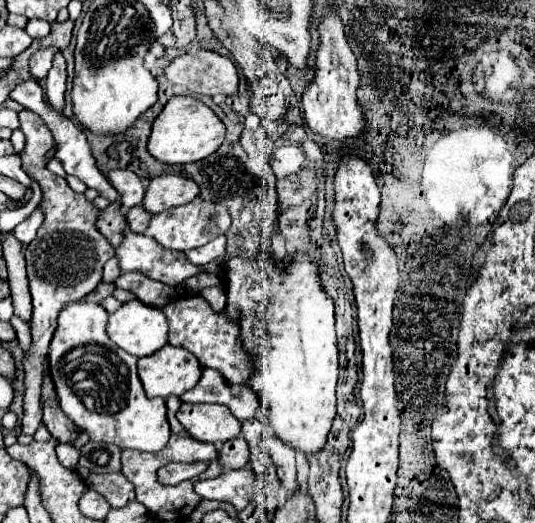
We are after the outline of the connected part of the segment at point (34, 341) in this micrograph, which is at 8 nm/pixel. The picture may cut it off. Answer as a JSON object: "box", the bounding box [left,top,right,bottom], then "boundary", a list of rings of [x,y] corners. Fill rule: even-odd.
{"box":[19,109,115,436],"boundary":[[[27,109],[19,113],[19,121],[21,121],[21,131],[25,133],[25,139],[27,139],[25,151],[21,153],[23,169],[41,185],[43,199],[39,205],[43,207],[43,213],[45,213],[45,221],[39,227],[37,237],[25,249],[29,289],[33,297],[33,317],[31,317],[31,347],[23,357],[25,394],[21,429],[23,433],[33,436],[42,422],[41,388],[49,343],[57,327],[57,315],[63,307],[83,299],[87,293],[91,293],[99,285],[103,265],[115,255],[115,247],[95,227],[99,209],[95,209],[91,201],[87,201],[81,193],[71,191],[63,177],[57,177],[51,171],[47,171],[45,153],[53,147],[55,141],[45,121],[37,113]]]}

